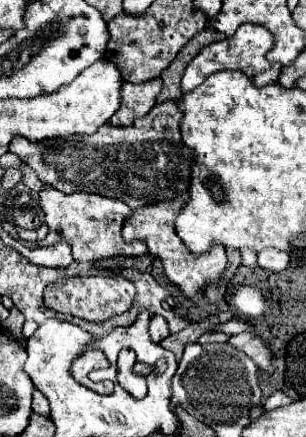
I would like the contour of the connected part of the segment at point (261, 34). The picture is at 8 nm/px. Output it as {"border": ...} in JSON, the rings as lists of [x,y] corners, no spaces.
{"border":[[[254,23],[240,25],[238,31],[232,37],[206,45],[190,61],[190,65],[186,67],[186,73],[182,77],[182,93],[188,93],[188,91],[196,89],[198,85],[202,85],[202,81],[208,75],[212,75],[216,71],[222,71],[222,69],[238,69],[238,71],[244,71],[256,83],[256,87],[264,87],[268,83],[278,81],[278,75],[280,75],[282,65],[274,65],[274,63],[268,63],[266,61],[266,53],[272,49],[272,45],[274,45],[274,39],[272,39],[272,33],[268,29],[264,29],[260,25],[254,25]]]}

